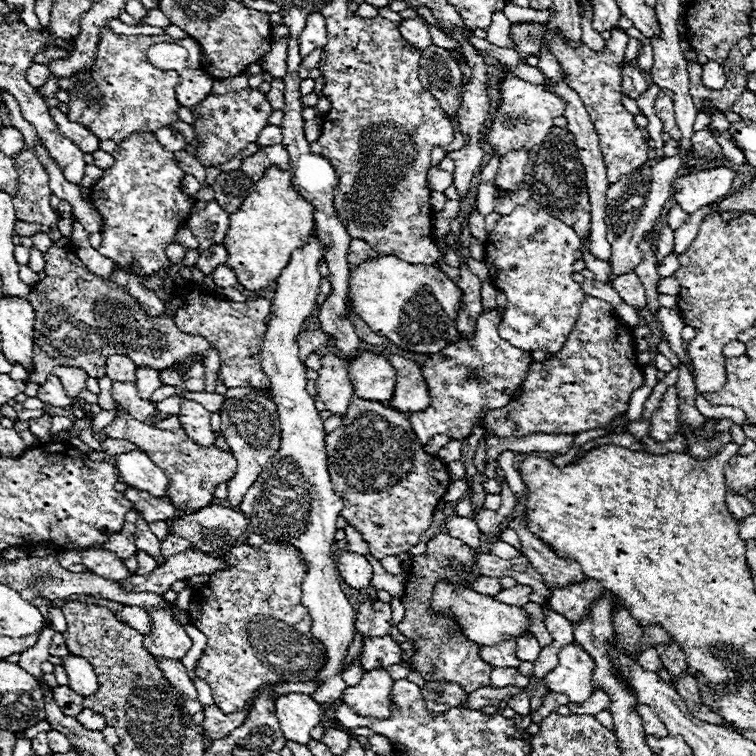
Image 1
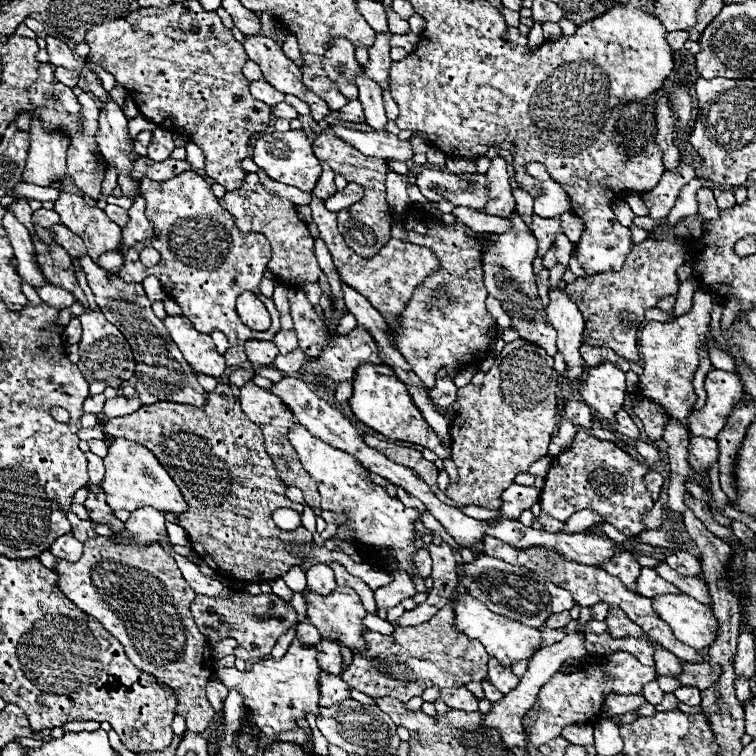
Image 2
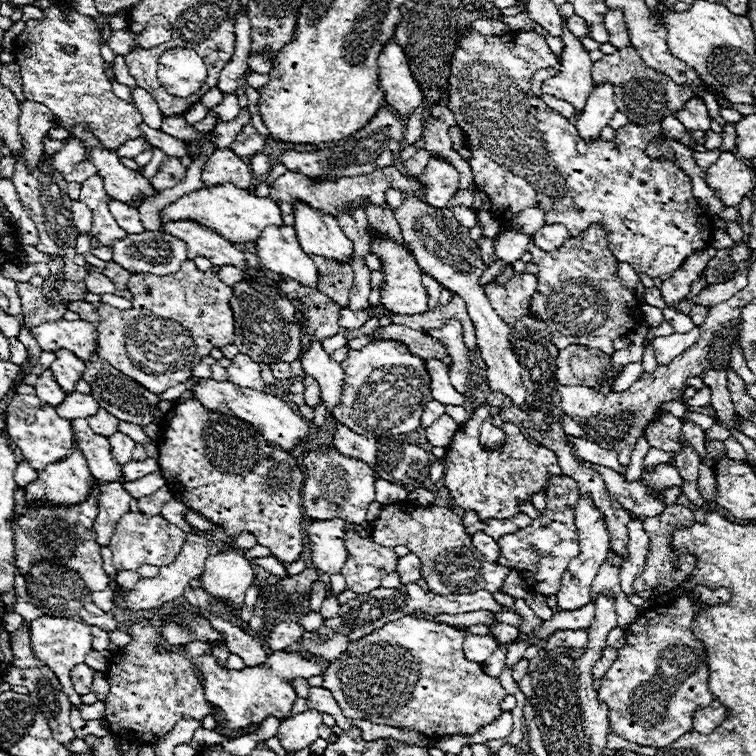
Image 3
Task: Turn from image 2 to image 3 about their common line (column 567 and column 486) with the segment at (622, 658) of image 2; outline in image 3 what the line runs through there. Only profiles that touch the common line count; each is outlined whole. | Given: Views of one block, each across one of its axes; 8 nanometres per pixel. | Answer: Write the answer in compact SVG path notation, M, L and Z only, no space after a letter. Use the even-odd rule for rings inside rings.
M404 616L388 622L376 632L370 632L366 638L356 640L346 652L342 652L342 656L338 656L326 670L324 688L334 692L338 706L350 718L368 720L382 726L410 728L424 736L472 736L480 728L500 718L500 700L506 696L506 692L498 678L486 676L480 664L466 660L462 644L464 634L454 626Z

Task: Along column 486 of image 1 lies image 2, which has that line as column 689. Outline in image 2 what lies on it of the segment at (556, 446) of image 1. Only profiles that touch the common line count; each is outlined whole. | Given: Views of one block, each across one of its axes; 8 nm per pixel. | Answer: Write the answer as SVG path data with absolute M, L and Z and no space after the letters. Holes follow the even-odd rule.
M690 438L688 460L700 474L700 468L708 468L718 460L718 442L712 438Z

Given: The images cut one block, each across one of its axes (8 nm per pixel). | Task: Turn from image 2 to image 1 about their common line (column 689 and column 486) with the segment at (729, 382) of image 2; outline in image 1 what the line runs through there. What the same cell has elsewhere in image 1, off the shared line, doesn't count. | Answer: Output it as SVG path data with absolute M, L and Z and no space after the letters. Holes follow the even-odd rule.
M586 296L580 308L578 324L574 326L574 332L570 334L566 346L544 362L530 364L528 374L522 382L520 398L510 400L506 408L488 412L484 420L484 430L488 430L492 436L524 436L532 432L584 432L594 428L606 428L616 416L626 414L630 396L642 386L644 374L636 362L634 336L624 326L624 322L610 316L610 308L612 306L608 302Z

